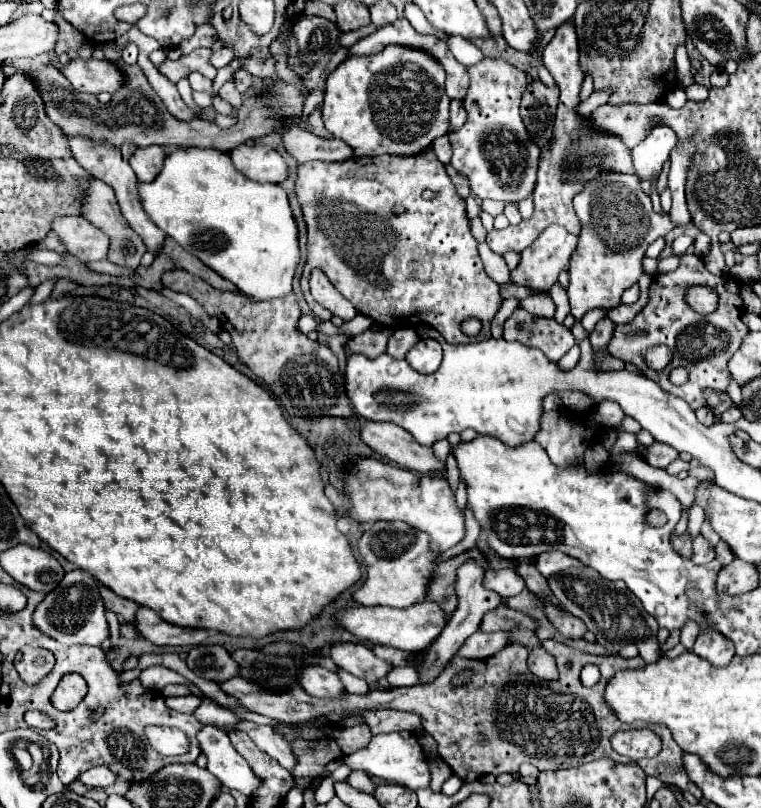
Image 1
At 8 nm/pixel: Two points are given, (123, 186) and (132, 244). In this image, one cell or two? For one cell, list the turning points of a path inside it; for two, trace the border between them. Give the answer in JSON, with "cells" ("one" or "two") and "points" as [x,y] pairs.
{"cells":"two","points":[[91,177],[100,178],[100,180],[107,182],[107,185],[112,186],[124,218],[130,224],[131,229],[143,238],[147,250]]}

